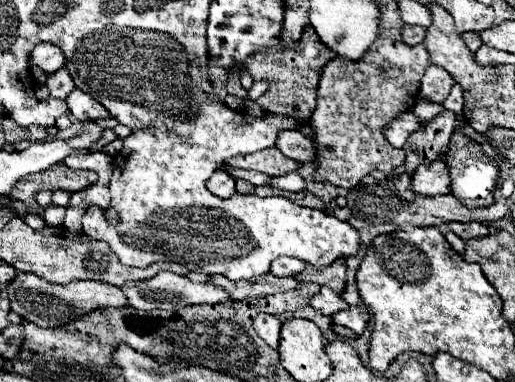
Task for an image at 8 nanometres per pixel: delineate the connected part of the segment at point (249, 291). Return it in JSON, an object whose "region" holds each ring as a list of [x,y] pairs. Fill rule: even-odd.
{"region":[[[262,274],[260,278],[248,278],[240,282],[232,282],[224,276],[210,276],[210,284],[222,286],[234,300],[246,300],[246,298],[264,298],[270,294],[288,292],[300,282],[296,278],[274,278],[272,274]]]}

